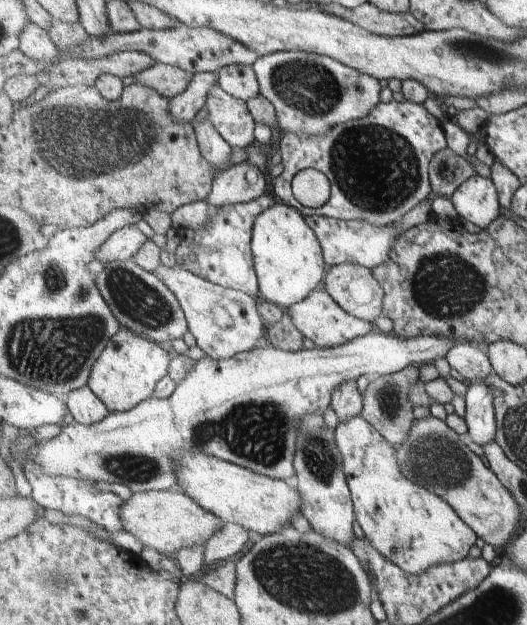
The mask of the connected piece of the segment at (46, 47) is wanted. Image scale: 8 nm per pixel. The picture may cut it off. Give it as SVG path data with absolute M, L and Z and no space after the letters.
M28 22L20 40L22 52L39 62L50 62L60 56L61 50L54 44L50 33L35 23Z

